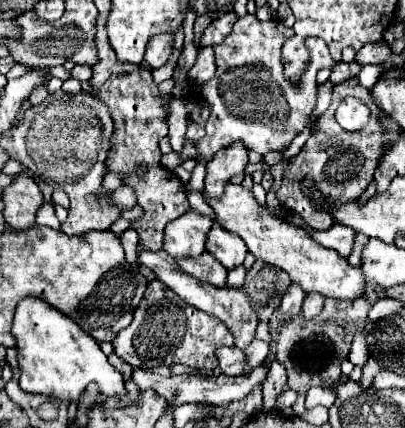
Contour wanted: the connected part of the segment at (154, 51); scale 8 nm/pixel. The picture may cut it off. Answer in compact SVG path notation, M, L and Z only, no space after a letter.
M154 36L150 42L148 42L148 50L146 50L146 56L144 60L148 62L148 66L152 70L164 66L170 58L170 52L172 50L172 36Z

